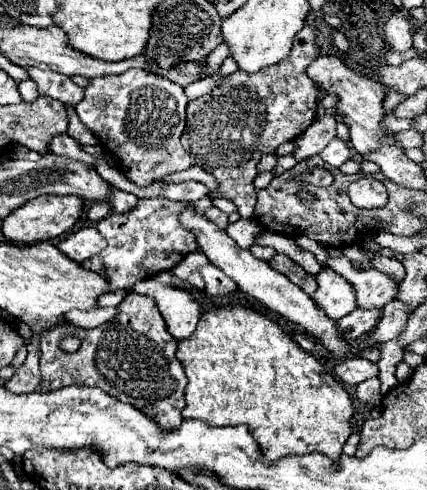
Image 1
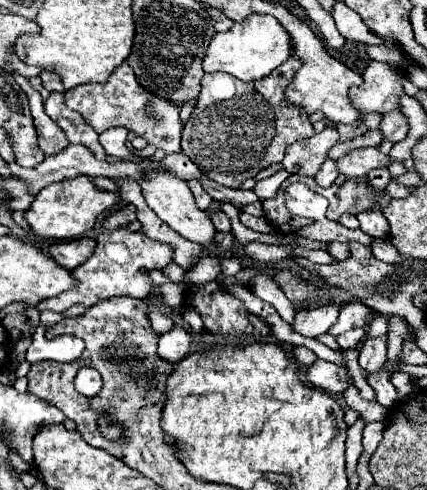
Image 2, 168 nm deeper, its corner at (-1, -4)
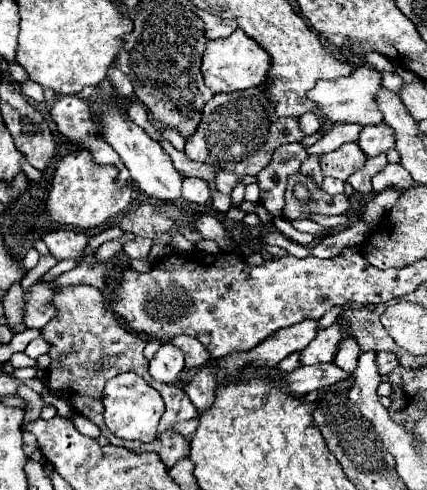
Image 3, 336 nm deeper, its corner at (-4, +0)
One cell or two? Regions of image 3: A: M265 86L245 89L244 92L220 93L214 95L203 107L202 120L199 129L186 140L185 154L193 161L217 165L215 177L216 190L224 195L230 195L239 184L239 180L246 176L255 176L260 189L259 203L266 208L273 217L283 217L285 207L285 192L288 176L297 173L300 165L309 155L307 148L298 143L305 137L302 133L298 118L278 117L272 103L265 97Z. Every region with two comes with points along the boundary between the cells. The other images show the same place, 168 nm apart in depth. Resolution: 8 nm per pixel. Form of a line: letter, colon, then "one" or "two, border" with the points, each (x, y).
A: two, border (297, 142), (292, 141), (282, 144), (271, 155), (269, 161), (254, 175)

